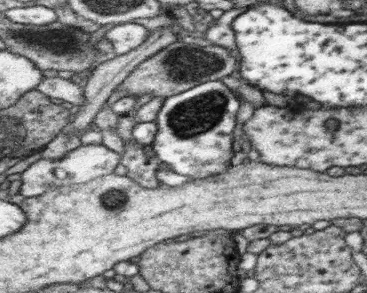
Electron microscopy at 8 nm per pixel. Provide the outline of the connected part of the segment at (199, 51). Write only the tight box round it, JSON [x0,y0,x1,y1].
[114,39,237,98]

